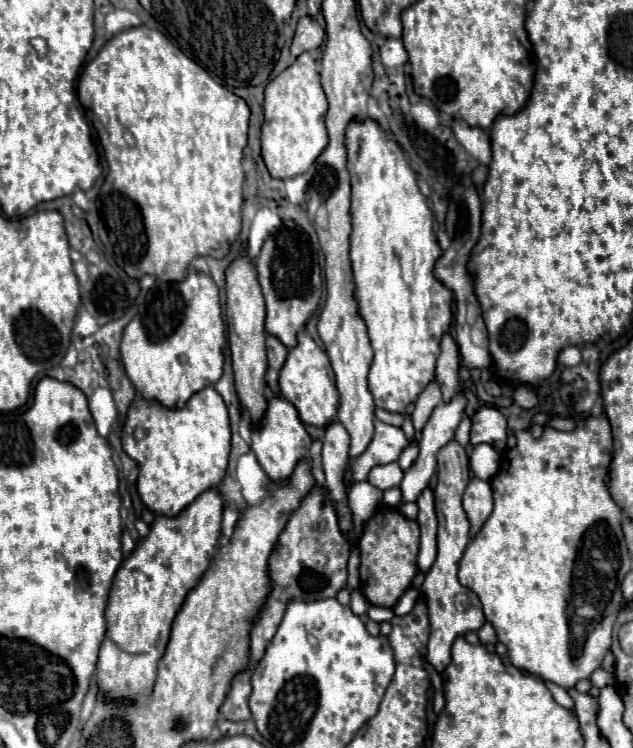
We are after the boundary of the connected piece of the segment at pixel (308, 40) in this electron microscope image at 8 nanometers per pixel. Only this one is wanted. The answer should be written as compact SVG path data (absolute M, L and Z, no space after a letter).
M306 15L306 17L302 17L298 21L298 27L296 27L296 35L294 35L290 53L294 57L298 57L304 51L312 51L312 49L320 47L322 41L324 41L324 29L318 25L318 21L314 17L308 17Z

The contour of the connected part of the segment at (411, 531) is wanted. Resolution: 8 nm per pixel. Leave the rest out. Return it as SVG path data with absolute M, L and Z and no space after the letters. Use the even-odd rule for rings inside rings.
M382 505L364 525L360 537L360 589L370 605L378 607L394 607L402 593L410 587L412 575L416 575L418 565L418 543L420 529L418 523L406 519L398 509ZM412 553L414 553L414 569L412 569Z

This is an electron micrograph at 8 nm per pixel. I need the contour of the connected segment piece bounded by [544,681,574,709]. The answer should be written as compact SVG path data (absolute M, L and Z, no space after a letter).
M544 681L544 685L550 689L550 693L552 693L552 697L554 697L554 701L556 701L558 705L562 705L562 707L566 707L566 709L572 709L572 707L574 707L574 701L570 699L570 695L568 695L562 687L558 687L558 685L550 683L550 681Z

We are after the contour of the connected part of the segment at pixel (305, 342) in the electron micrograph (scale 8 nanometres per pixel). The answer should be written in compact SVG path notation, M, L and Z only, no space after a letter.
M306 331L298 333L298 345L288 351L288 357L280 369L278 383L280 383L282 397L288 399L296 407L298 417L304 423L316 425L316 427L326 427L336 417L338 391L336 391L334 371L330 367L330 361L328 361L328 355L324 353L324 349L320 349Z

